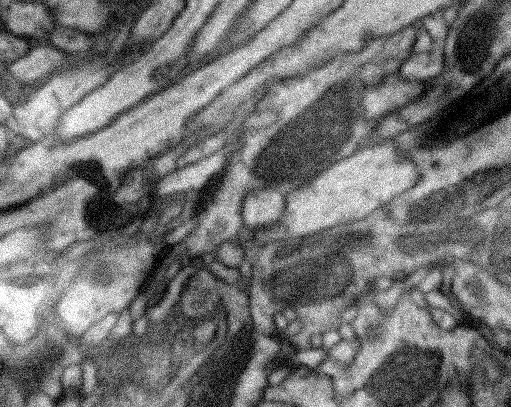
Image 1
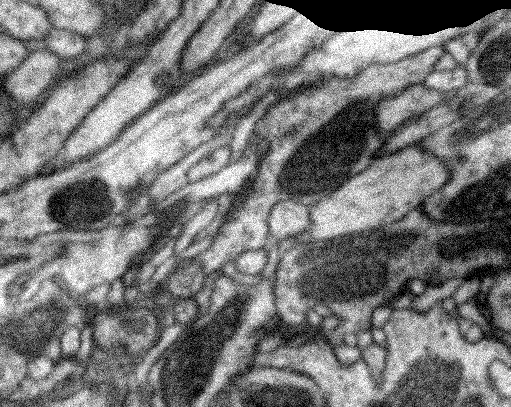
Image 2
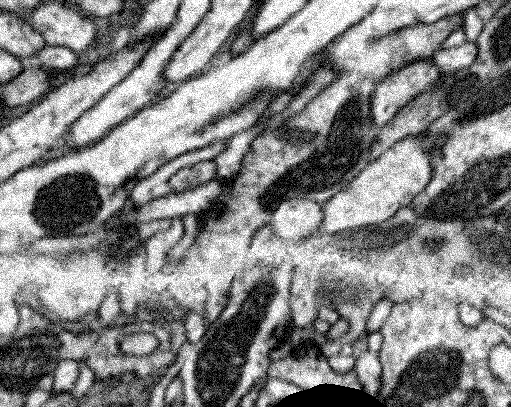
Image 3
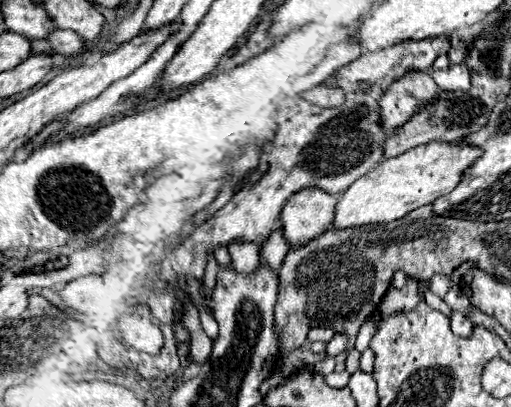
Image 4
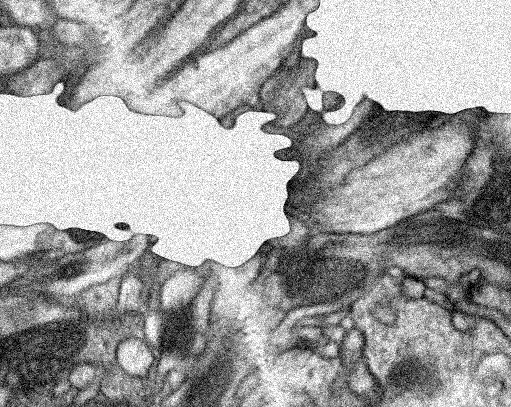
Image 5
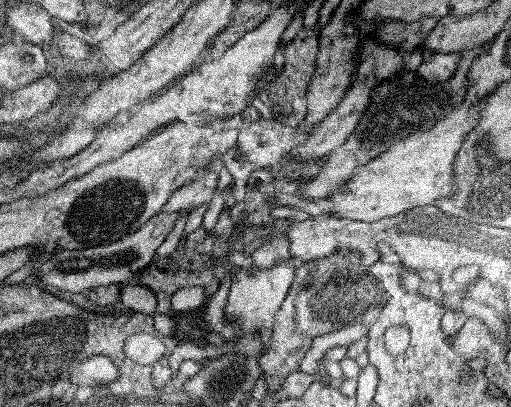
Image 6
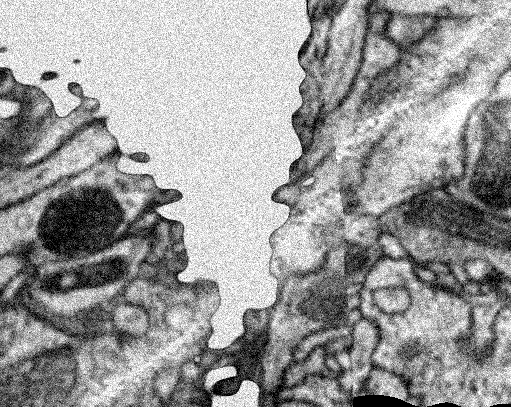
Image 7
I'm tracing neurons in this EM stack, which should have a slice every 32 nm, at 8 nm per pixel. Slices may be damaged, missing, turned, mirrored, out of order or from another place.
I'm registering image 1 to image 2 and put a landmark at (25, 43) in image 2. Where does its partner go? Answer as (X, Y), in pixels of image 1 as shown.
(25, 39)

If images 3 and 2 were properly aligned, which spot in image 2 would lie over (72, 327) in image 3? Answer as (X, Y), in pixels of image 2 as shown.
(84, 298)

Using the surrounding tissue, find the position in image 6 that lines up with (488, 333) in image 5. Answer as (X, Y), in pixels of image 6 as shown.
(472, 334)

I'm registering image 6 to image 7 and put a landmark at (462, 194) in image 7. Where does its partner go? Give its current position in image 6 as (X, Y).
(459, 211)

